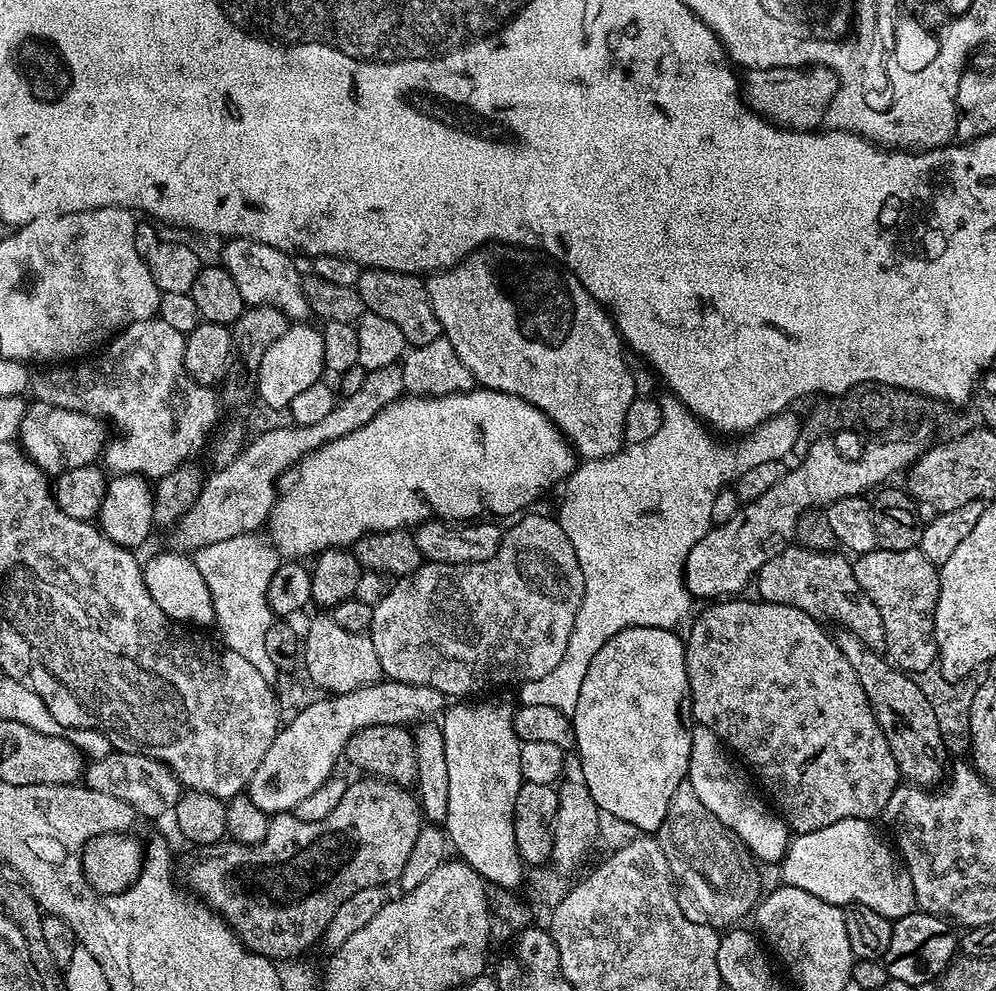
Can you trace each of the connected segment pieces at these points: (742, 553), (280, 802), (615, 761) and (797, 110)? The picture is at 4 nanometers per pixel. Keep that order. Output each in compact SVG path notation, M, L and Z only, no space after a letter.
M825 438L814 442L810 446L809 452L805 456L799 457L798 464L800 465L797 468L789 467L785 471L782 482L777 482L773 488L766 490L766 494L762 494L762 498L754 498L743 506L737 507L734 518L730 518L730 522L722 522L713 526L698 542L698 546L694 546L694 550L690 550L684 563L684 585L688 588L691 596L697 601L712 602L717 598L732 598L743 593L740 591L747 584L749 587L755 581L762 566L766 566L766 562L770 562L770 558L774 558L774 554L782 554L782 550L789 548L797 539L796 523L803 512L808 512L811 508L823 509L832 501L843 496L862 496L871 493L877 486L891 481L888 480L891 476L898 475L900 471L901 475L905 471L904 456L908 462L912 462L922 451L921 445L908 444L904 448L904 444L900 440L884 440L881 444L870 445L857 460L847 460L836 449L834 441L836 440Z
M387 678L358 690L325 695L318 702L299 709L293 715L296 717L276 733L274 742L270 742L270 750L266 750L266 758L262 758L258 770L254 770L250 778L246 794L260 812L291 813L305 798L310 798L318 786L333 779L335 772L332 771L336 763L341 763L346 742L350 742L358 730L387 724L412 726L417 722L432 722L445 708L444 693L430 686L403 684Z
M634 626L623 628L604 643L602 650L594 654L594 662L586 670L586 679L582 682L582 691L578 694L578 706L570 714L572 729L576 735L575 755L580 755L580 772L585 786L590 790L590 798L600 807L605 817L613 816L632 828L640 828L641 833L652 834L662 826L662 818L666 818L666 810L670 810L670 798L674 798L674 790L688 778L690 766L690 742L694 721L692 719L692 691L686 674L686 658L684 657L685 641L676 637L671 628L651 628L650 626Z
M750 68L742 76L742 95L755 112L777 126L816 130L824 124L824 115L839 85L839 76L830 68Z

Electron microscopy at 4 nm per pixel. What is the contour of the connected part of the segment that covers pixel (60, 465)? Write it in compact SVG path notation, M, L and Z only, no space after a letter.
M36 400L24 409L18 443L37 466L48 473L49 477L55 478L61 472L74 470L78 466L96 464L101 459L106 443L104 428L105 421L99 416L91 416L78 410L55 408Z

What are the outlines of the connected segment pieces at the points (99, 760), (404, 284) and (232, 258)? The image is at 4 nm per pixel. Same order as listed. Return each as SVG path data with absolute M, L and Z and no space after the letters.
M114 750L105 756L96 756L85 767L83 783L90 790L98 790L102 794L111 794L113 798L122 798L137 814L144 816L160 816L164 811L175 809L182 791L182 785L176 775L168 769L167 764L140 752Z
M365 268L361 271L355 289L365 309L374 314L382 314L382 318L394 322L394 326L402 330L409 345L426 346L426 342L441 339L440 323L438 318L434 318L434 310L430 306L427 283L419 275L385 268Z
M232 238L224 245L222 267L234 278L245 305L274 306L286 314L289 322L304 322L312 316L310 302L306 302L302 272L296 269L291 255L277 252L274 246L247 238Z

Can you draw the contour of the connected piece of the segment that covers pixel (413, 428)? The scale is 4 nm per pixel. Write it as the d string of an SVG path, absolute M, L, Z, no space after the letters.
M479 386L473 387L470 392L455 392L449 396L404 394L401 395L399 400L387 404L382 411L374 414L374 418L370 418L370 422L366 422L366 426L314 449L313 452L309 452L308 455L301 458L298 463L292 465L280 477L278 499L275 506L272 507L272 513L268 515L266 532L270 537L270 543L276 547L281 557L304 558L300 556L309 556L309 558L312 558L321 552L325 552L327 548L348 548L355 544L358 538L362 538L371 532L385 532L386 530L398 530L399 528L408 530L433 518L453 522L472 522L483 517L480 516L483 512L493 512L496 516L513 515L512 517L515 517L517 514L531 509L528 507L543 492L548 492L556 483L557 487L561 482L567 480L576 469L577 463L578 457L571 443L565 440L563 434L557 430L552 419L542 410L535 408L530 402L526 402L514 394L495 392Z

